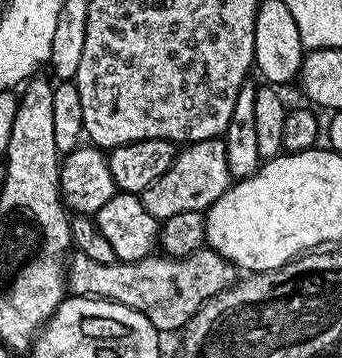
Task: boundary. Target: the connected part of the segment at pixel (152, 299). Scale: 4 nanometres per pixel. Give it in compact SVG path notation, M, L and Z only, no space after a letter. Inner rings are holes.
M208 248L182 258L150 256L138 262L116 261L111 264L99 264L99 260L91 260L91 256L77 252L67 262L67 290L70 295L106 298L109 302L123 304L147 316L158 332L180 331L196 316L199 307L232 286L238 278L238 267Z

